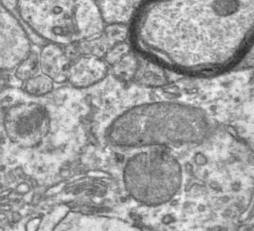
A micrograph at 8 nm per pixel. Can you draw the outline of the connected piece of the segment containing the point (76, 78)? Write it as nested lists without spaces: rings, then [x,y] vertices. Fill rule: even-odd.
[[[81,56],[71,64],[68,83],[76,88],[89,87],[106,77],[110,66],[103,58]]]

